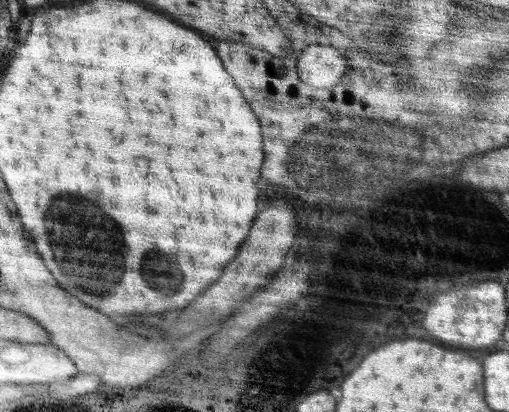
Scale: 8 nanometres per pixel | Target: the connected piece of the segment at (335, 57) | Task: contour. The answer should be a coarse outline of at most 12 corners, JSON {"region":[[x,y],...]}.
{"region":[[310,45],[298,78],[317,89],[340,84],[348,61],[331,46]]}

